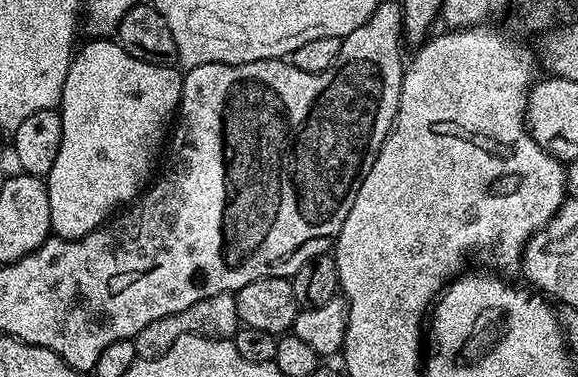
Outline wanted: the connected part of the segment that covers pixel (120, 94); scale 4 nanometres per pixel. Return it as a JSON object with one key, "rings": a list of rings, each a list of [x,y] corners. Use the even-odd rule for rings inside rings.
{"rings":[[[90,39],[87,42],[83,49],[81,46],[75,52],[68,67],[68,75],[64,79],[64,91],[62,92],[62,104],[60,106],[62,142],[60,143],[60,151],[56,151],[56,163],[52,163],[52,171],[44,179],[48,191],[48,203],[50,204],[50,228],[53,236],[63,237],[66,241],[81,241],[84,235],[88,235],[99,225],[107,224],[119,210],[129,206],[143,192],[144,186],[151,180],[150,172],[154,169],[154,160],[158,157],[158,148],[161,145],[163,148],[168,137],[168,130],[175,120],[179,105],[182,104],[183,74],[181,72],[177,73],[177,68],[169,65],[153,65],[152,63],[144,63],[140,59],[132,59],[132,55],[128,55],[124,51],[124,47],[114,39]]]}

